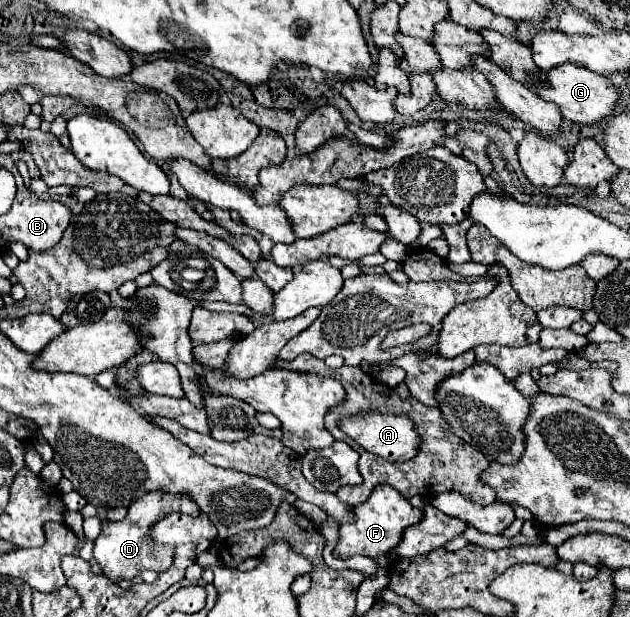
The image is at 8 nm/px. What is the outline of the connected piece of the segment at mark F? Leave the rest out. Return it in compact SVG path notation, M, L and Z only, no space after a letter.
M380 485L376 491L370 495L370 499L358 507L354 507L354 513L358 517L356 523L344 523L340 525L340 541L334 549L334 557L340 559L350 559L354 555L364 555L364 557L382 557L388 555L402 539L404 531L416 523L422 521L424 513L416 507L412 507L396 489L390 485Z

